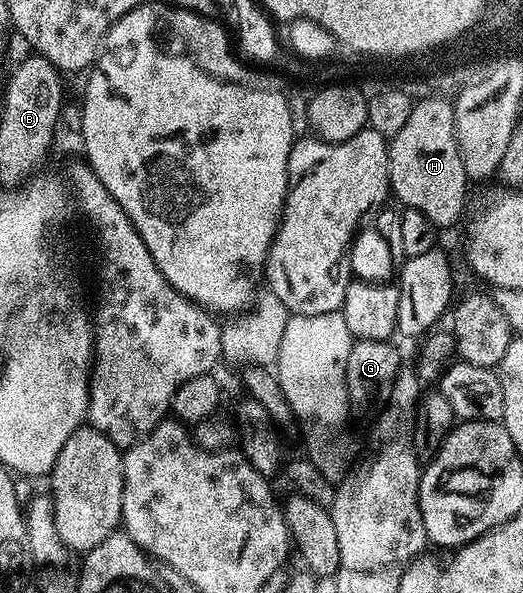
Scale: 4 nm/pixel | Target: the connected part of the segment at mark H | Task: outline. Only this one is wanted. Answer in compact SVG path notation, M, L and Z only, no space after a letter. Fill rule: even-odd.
M449 98L438 99L420 99L417 100L412 109L412 113L408 117L408 125L404 125L404 129L400 129L400 133L396 133L396 137L389 140L390 156L388 157L388 173L390 174L390 189L393 198L398 198L402 202L403 208L411 207L420 213L424 213L424 217L428 217L428 221L432 221L434 226L439 229L450 227L462 215L462 210L466 207L466 186L468 180L464 173L464 161L460 161L460 149L458 148L458 138L454 136L454 105Z

